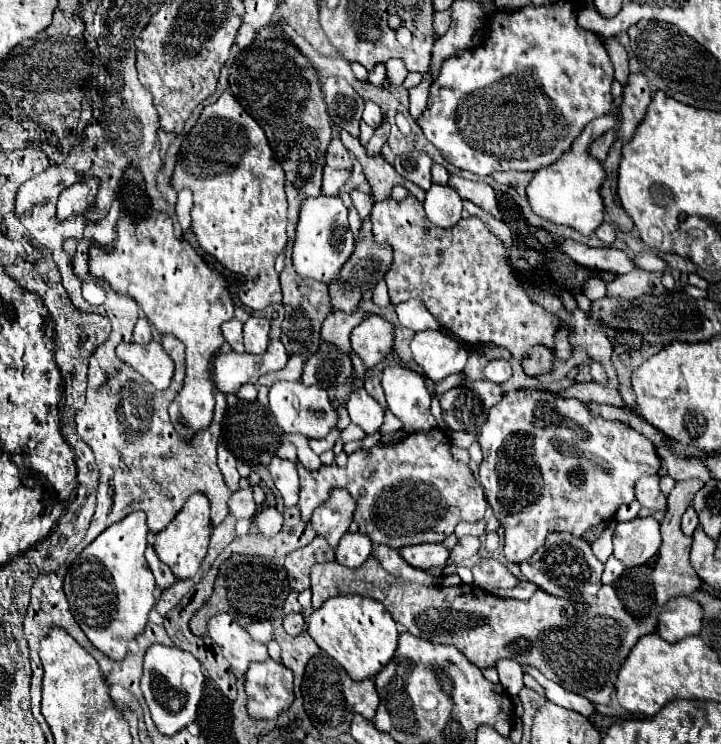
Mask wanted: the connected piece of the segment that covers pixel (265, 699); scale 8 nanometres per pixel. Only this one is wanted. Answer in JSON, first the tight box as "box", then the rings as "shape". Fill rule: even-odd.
{"box":[246,658,294,720],"shape":[[[268,658],[266,662],[250,664],[246,672],[246,710],[254,720],[278,720],[282,712],[288,712],[294,704],[294,674],[280,662]]]}

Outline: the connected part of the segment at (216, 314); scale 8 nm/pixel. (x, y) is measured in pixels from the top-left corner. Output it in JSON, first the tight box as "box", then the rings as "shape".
{"box":[88,212,236,438],"shape":[[[120,212],[112,250],[106,250],[94,240],[88,250],[88,264],[90,276],[104,280],[118,296],[132,298],[160,334],[172,334],[184,342],[186,378],[176,400],[170,404],[170,420],[184,438],[206,428],[212,420],[214,408],[210,408],[210,404],[214,404],[216,392],[210,360],[224,344],[220,326],[234,318],[232,296],[236,282],[210,268],[188,242],[178,240],[174,236],[172,218],[164,212],[152,212],[140,220]]]}

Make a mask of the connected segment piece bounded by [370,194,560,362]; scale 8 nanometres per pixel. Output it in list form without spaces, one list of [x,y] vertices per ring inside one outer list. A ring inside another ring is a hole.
[[[410,194],[400,202],[394,198],[374,202],[370,220],[374,240],[392,246],[394,260],[384,276],[392,304],[418,298],[462,344],[502,346],[516,362],[528,358],[536,346],[554,352],[560,320],[528,296],[522,276],[506,256],[504,242],[480,218],[468,216],[452,228],[438,228],[426,218],[422,202]]]

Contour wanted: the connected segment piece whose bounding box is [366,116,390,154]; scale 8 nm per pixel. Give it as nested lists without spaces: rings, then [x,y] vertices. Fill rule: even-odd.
[[[384,116],[384,120],[382,120],[380,128],[376,128],[376,132],[374,132],[374,136],[370,138],[370,142],[366,144],[366,148],[368,148],[372,154],[380,152],[380,148],[382,148],[382,144],[386,142],[388,134],[390,134],[390,124],[388,124],[388,118]]]

